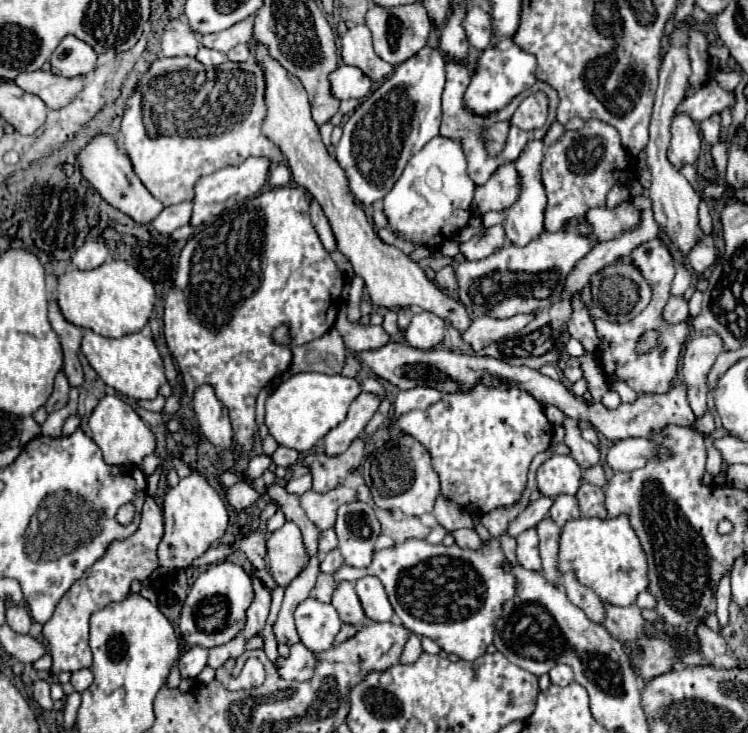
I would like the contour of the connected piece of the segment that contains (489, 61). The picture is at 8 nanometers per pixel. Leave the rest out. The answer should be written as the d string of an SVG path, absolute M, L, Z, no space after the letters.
M505 37L497 43L493 43L489 49L485 49L479 55L477 67L471 73L471 83L463 95L465 109L475 115L491 115L495 111L501 111L515 95L529 89L537 81L535 69L537 69L535 55L517 47L513 37Z

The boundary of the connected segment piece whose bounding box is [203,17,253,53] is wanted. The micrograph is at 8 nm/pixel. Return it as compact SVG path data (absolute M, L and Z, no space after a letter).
M253 17L245 19L243 23L235 23L233 27L225 29L225 31L203 35L203 45L217 49L221 53L227 53L229 49L233 49L239 43L249 43L251 35L253 35Z

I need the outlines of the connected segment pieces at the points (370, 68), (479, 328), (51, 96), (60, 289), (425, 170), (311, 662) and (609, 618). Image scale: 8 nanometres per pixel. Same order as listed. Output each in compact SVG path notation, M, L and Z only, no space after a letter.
M365 25L347 29L341 37L341 59L345 65L359 67L371 81L383 81L393 73L393 65L375 55L371 45L371 31Z
M471 313L471 327L463 331L461 339L473 349L481 351L483 347L505 339L507 335L513 335L515 331L521 331L533 315L515 315L511 319L493 319L489 315L475 315Z
M39 69L33 73L17 75L15 83L23 91L35 93L37 97L41 97L49 109L61 109L83 89L85 77L87 75L79 75L75 79L63 79L61 75Z
M121 259L107 261L91 271L63 273L57 283L57 301L65 319L105 337L123 337L141 331L149 323L155 299L153 283Z
M435 137L409 159L403 175L383 199L383 213L389 221L389 229L397 237L437 251L445 241L455 239L469 223L473 193L475 183L467 175L467 159L461 143Z
M295 643L289 647L289 657L279 657L277 659L277 673L283 679L297 679L297 681L307 681L313 675L315 667L315 655L305 649L301 643Z
M605 605L603 625L613 637L621 639L623 643L631 643L643 633L645 619L641 617L641 609L637 605L627 605L627 607Z

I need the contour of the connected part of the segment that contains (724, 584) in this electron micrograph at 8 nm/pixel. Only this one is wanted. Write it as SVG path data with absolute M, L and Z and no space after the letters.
M729 573L723 575L723 579L717 585L715 591L715 599L717 599L717 617L719 617L719 625L727 625L729 621L729 601L731 601L731 585L729 585Z

